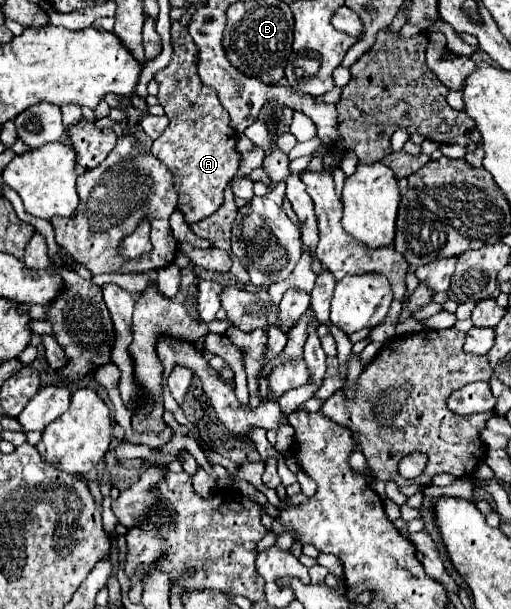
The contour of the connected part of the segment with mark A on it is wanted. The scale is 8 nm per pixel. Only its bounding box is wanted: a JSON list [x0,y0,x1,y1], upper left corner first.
[152,20,238,222]

